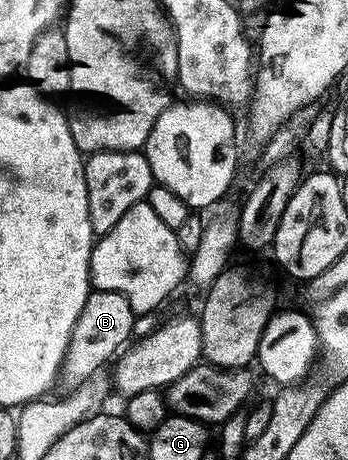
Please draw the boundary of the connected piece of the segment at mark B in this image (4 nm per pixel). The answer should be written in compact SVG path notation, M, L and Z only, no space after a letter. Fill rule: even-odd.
M94 289L89 295L87 304L83 304L83 312L71 332L71 340L67 344L65 358L61 362L59 375L59 386L63 388L61 390L68 392L79 388L79 384L83 384L83 380L87 380L92 374L102 373L107 367L105 365L110 361L109 366L122 353L132 334L135 334L135 315L131 304L127 304L127 296L119 292Z

